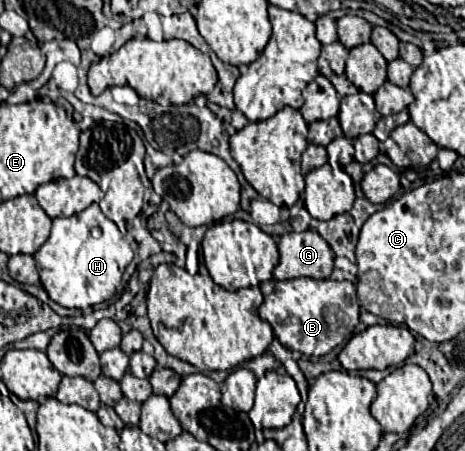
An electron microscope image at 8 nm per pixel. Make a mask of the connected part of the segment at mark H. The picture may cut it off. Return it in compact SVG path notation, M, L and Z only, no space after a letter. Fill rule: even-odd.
M92 203L78 215L54 219L48 241L34 253L46 293L52 301L68 309L86 309L110 299L132 257L134 251L130 243L120 233L116 223L100 211L98 203Z

